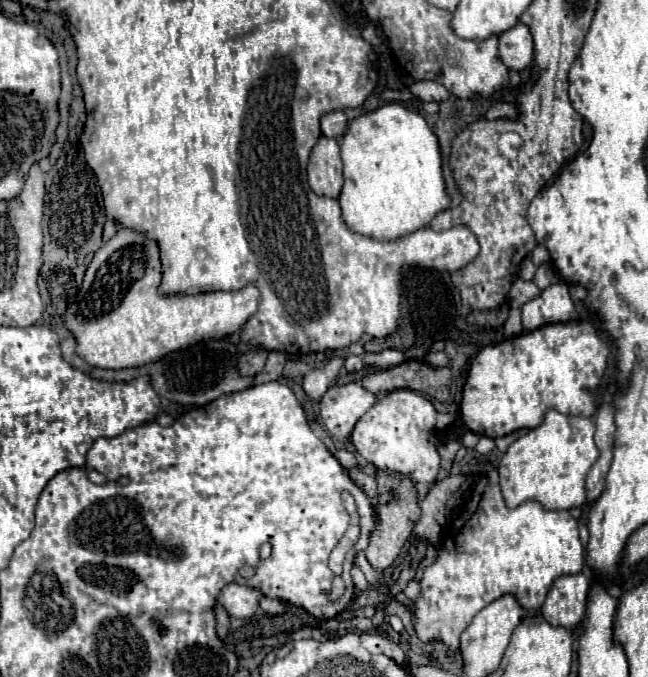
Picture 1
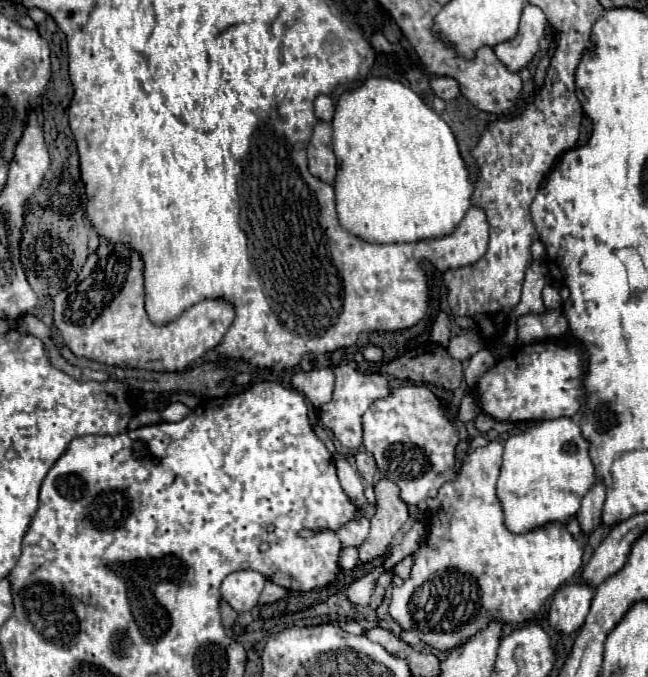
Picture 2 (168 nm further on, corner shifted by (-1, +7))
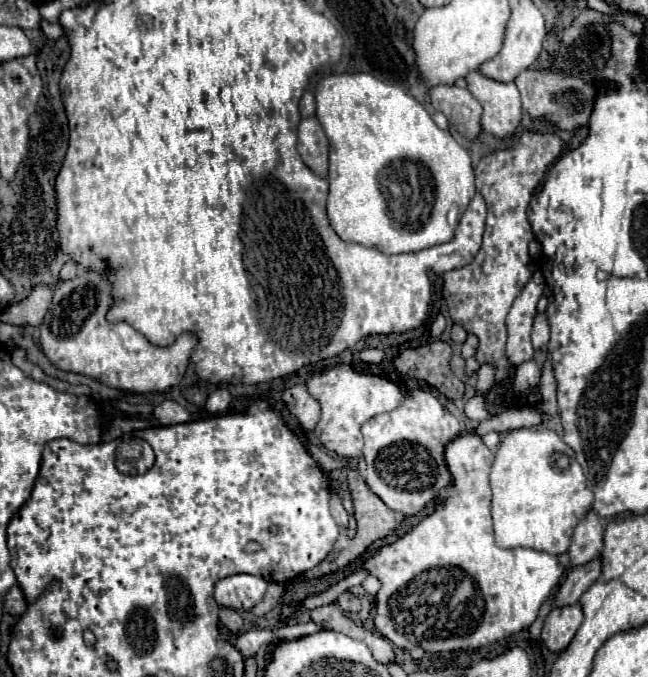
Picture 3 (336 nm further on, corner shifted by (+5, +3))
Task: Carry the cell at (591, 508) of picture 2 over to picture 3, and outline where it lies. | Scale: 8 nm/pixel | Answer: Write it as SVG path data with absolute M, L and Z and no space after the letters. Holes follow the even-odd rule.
M593 511L575 527L573 543L569 547L569 559L573 567L587 565L601 555L603 549L603 527Z

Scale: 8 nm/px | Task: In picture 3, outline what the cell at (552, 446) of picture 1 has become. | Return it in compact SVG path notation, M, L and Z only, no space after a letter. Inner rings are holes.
M515 429L503 437L491 469L491 489L495 543L503 549L529 547L563 555L571 545L575 525L593 507L593 493L585 485L575 451L547 429Z

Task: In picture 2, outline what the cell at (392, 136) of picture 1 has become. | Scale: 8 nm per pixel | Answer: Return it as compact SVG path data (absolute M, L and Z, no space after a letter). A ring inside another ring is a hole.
M369 77L365 83L361 83L357 89L347 91L341 95L335 107L335 117L333 117L333 151L339 163L337 179L335 179L335 197L337 197L337 213L339 213L339 223L353 235L357 235L363 241L371 243L409 243L409 241L421 241L421 239L433 239L447 235L455 229L455 225L463 219L463 215L469 209L469 199L473 193L473 185L467 175L467 167L459 155L457 141L449 125L433 111L429 109L417 93L413 93L409 87L405 87L399 81L383 79L383 77Z

